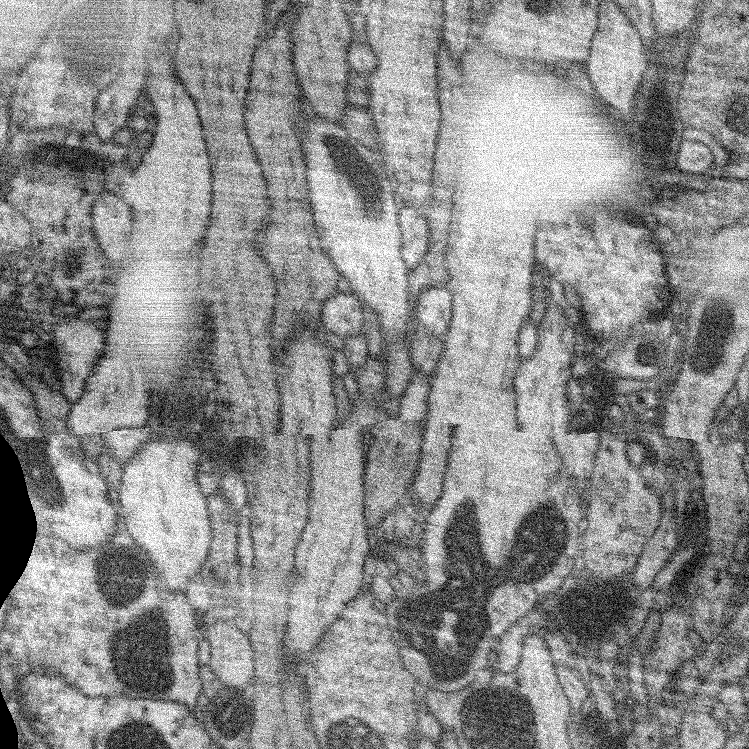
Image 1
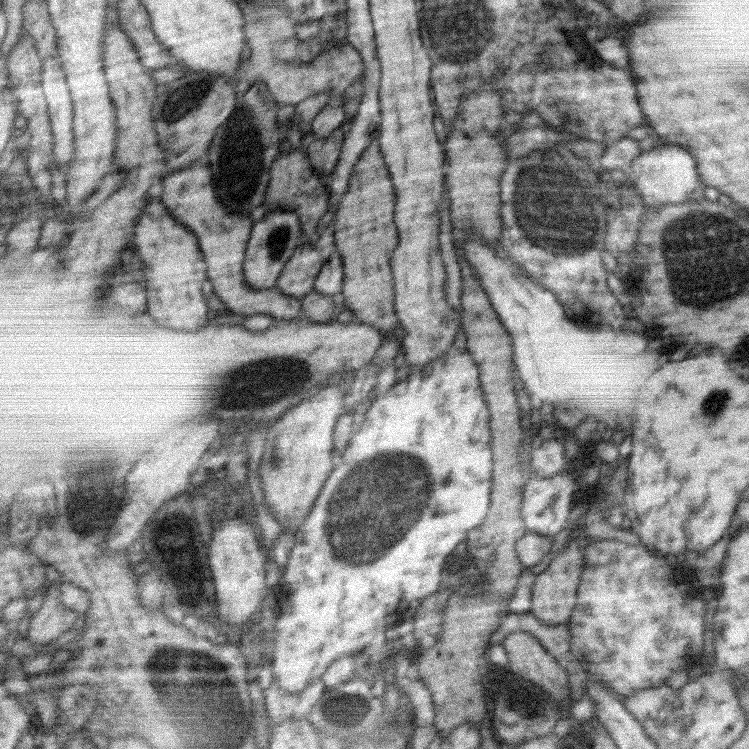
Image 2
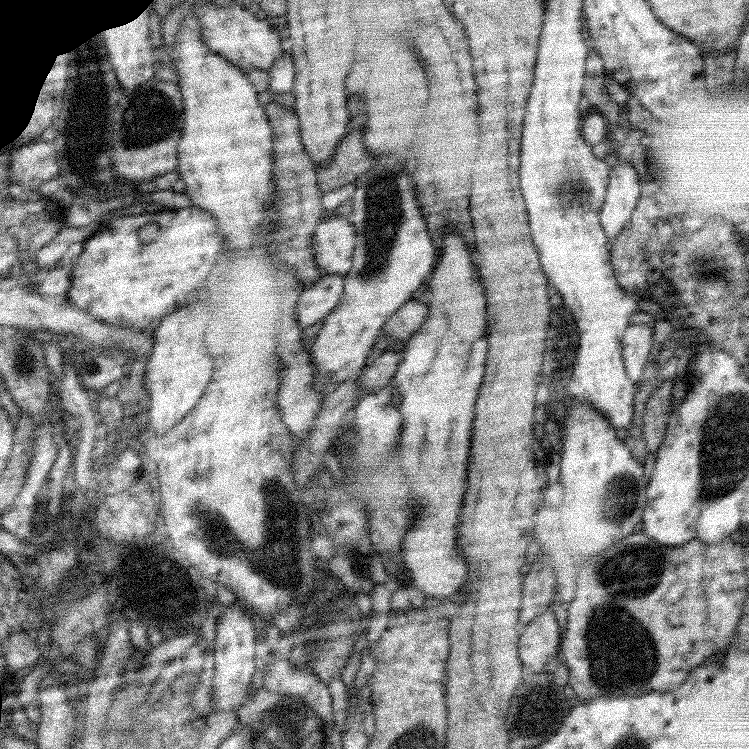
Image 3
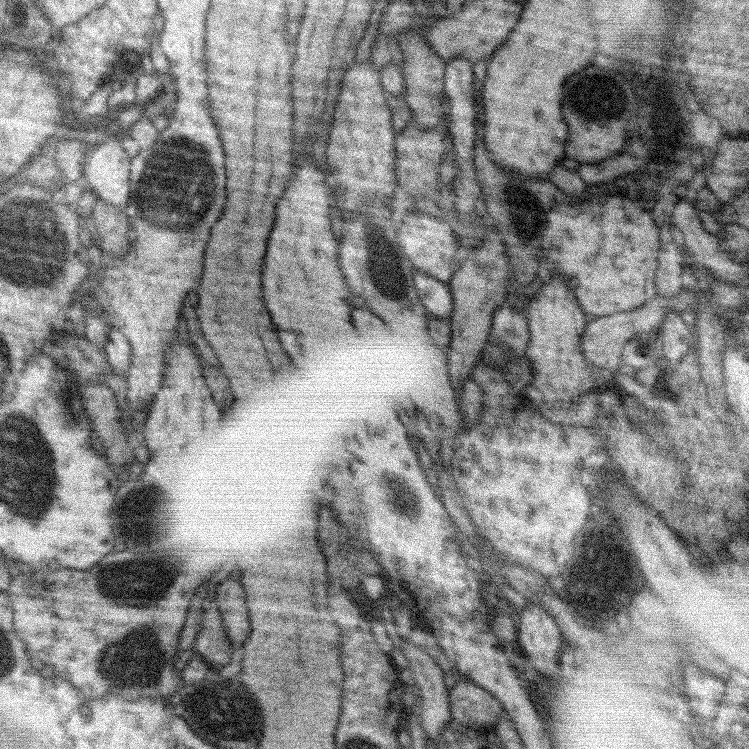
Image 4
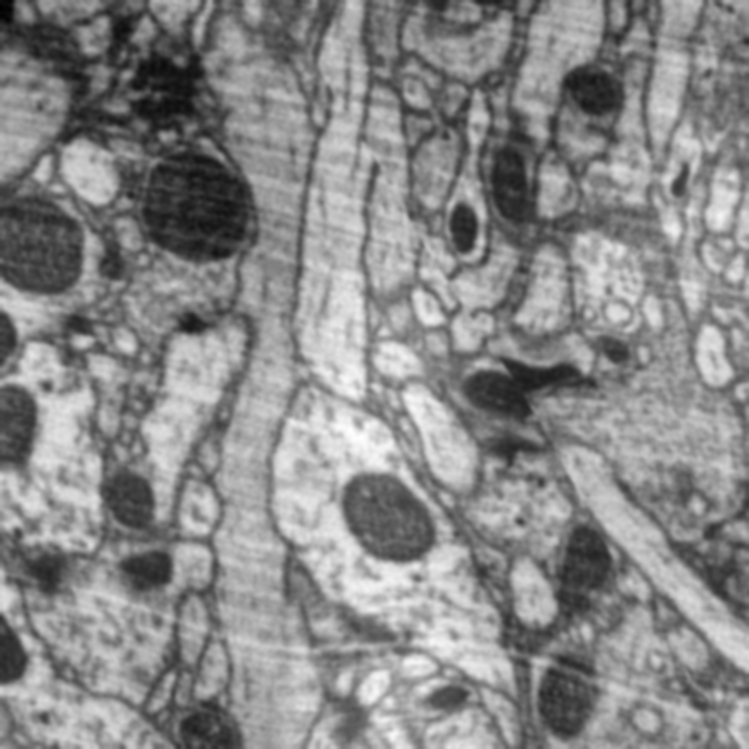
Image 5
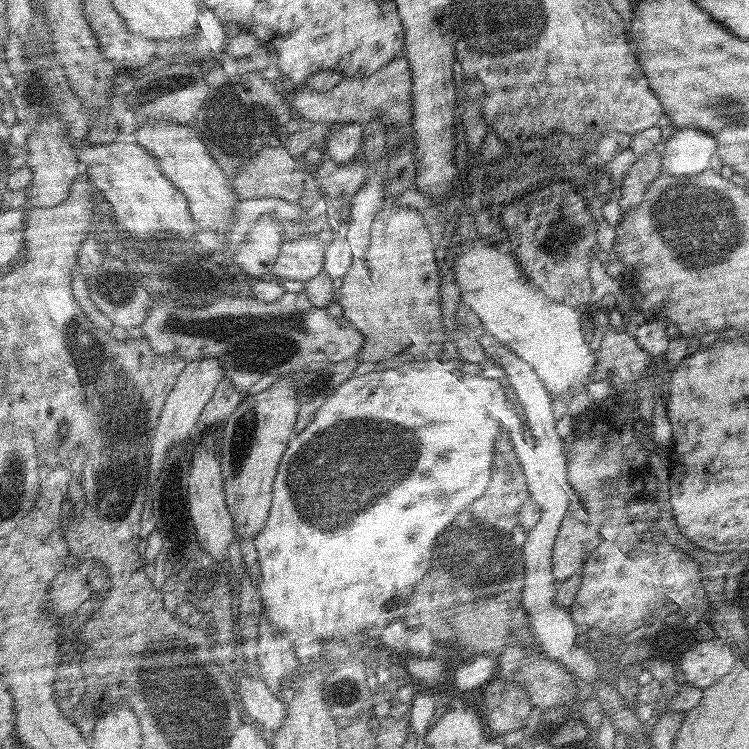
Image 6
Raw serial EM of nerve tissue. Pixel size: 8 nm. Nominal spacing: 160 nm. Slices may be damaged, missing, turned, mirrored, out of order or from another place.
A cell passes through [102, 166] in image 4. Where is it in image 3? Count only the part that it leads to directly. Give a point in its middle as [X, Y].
[622, 189]

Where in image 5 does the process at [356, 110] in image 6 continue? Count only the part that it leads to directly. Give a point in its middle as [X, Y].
[469, 55]

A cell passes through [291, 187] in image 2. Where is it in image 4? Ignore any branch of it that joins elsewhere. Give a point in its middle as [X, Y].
[418, 155]

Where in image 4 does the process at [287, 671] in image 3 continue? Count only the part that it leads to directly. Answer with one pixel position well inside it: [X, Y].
[470, 704]

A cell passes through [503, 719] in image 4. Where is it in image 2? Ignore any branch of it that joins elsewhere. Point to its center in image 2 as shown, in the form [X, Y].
[280, 707]

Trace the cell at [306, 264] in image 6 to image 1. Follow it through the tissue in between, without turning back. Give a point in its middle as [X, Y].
[416, 230]

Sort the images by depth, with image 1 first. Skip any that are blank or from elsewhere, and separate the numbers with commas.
1, 3, 4, 5, 2, 6

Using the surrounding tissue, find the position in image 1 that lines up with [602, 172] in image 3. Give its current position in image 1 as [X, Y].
[123, 176]

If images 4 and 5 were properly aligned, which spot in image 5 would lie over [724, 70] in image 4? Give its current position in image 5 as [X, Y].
[718, 61]

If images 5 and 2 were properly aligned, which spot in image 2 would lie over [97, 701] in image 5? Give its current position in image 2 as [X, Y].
[659, 704]

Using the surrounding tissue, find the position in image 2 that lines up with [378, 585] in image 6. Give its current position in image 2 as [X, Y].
[397, 604]

